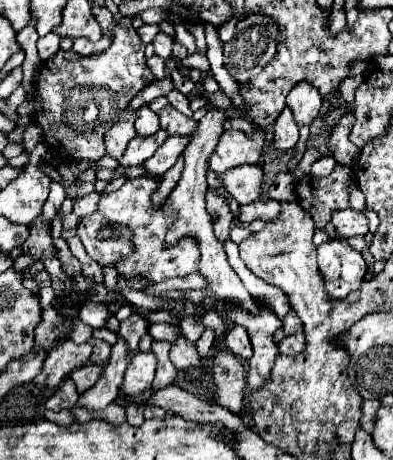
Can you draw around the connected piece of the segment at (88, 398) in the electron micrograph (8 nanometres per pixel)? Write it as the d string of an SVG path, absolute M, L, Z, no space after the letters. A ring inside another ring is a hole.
M120 339L112 347L112 355L104 369L104 375L98 379L98 383L94 387L90 387L88 391L84 391L80 395L80 399L76 401L76 407L92 409L92 411L108 407L120 395L120 383L122 383L126 365L128 365L128 347Z

